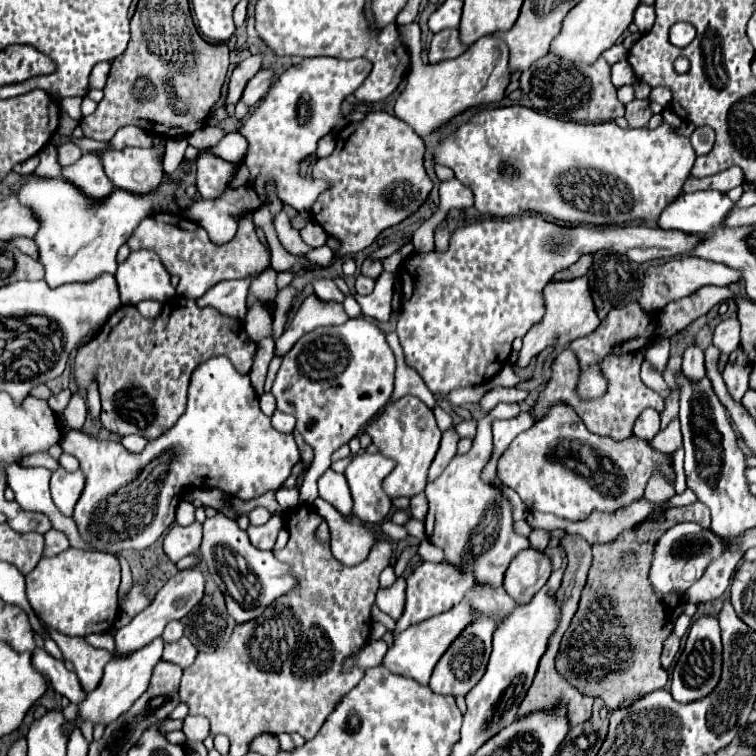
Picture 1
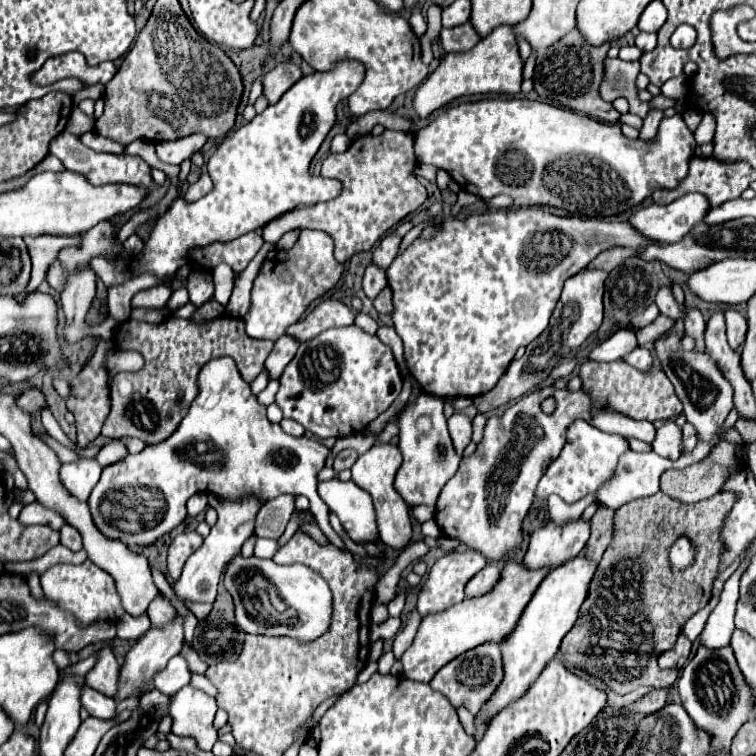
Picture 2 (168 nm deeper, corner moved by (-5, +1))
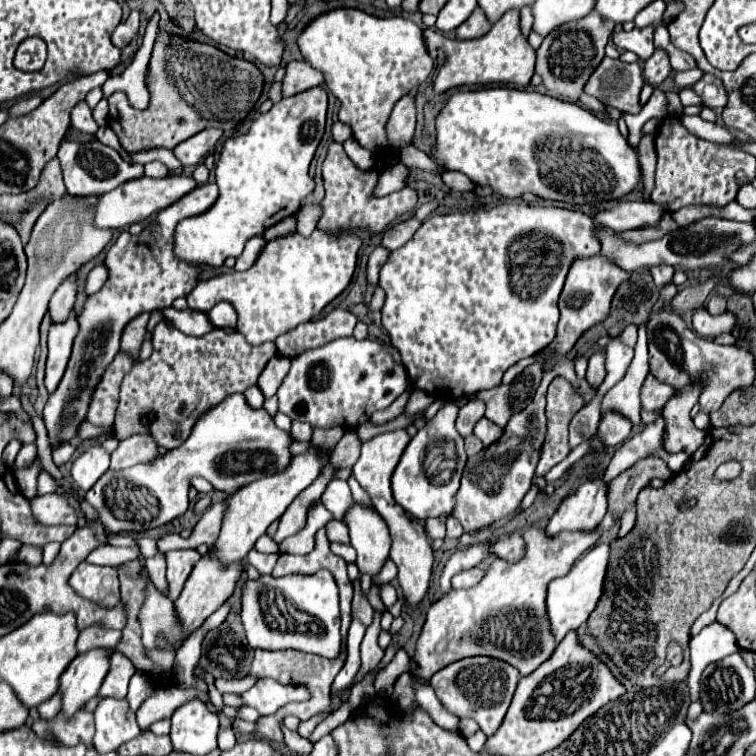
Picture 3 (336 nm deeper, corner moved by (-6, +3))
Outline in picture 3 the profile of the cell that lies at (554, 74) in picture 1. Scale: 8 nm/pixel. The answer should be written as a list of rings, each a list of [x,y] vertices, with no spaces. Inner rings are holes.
[[[592,11],[588,13],[588,17],[570,21],[568,25],[560,25],[560,29],[554,29],[552,33],[548,33],[548,37],[544,37],[544,43],[536,51],[536,73],[542,77],[544,87],[550,91],[550,95],[566,97],[566,101],[578,103],[578,97],[584,91],[584,83],[604,57],[604,47],[608,43],[608,37],[612,35],[612,29],[612,21],[602,21],[600,13]]]

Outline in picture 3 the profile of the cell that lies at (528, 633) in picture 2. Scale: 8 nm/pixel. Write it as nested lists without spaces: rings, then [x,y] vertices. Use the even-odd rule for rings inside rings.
[[[598,543],[590,551],[586,551],[570,569],[568,575],[554,579],[552,585],[548,585],[548,619],[552,625],[552,631],[556,635],[556,641],[562,641],[564,635],[572,629],[578,629],[582,623],[586,623],[588,615],[596,609],[600,597],[602,597],[602,587],[604,587],[604,577],[606,577],[606,567],[610,559],[610,545],[608,543]]]

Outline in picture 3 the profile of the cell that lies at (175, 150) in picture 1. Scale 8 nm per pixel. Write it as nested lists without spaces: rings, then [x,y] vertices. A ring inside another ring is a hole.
[[[154,161],[144,165],[144,174],[152,178],[162,178],[169,173],[166,165],[161,162]]]

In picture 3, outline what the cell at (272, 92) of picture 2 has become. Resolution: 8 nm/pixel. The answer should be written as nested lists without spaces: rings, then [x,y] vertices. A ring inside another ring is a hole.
[[[292,61],[286,65],[286,77],[282,83],[284,97],[292,97],[294,93],[302,93],[320,85],[324,85],[322,73],[316,71],[308,61]]]

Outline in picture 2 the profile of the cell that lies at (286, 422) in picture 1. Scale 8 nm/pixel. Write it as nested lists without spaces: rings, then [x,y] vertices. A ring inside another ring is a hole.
[[[283,419],[279,425],[281,425],[281,429],[283,429],[285,433],[295,435],[295,437],[301,437],[301,435],[305,433],[303,425],[299,425],[299,423],[297,423],[297,421],[293,421],[293,419]]]

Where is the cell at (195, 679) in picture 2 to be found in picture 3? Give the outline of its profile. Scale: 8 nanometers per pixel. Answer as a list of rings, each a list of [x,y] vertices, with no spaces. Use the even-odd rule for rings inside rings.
[[[258,679],[252,689],[240,695],[242,701],[262,715],[272,715],[280,707],[292,701],[306,701],[310,697],[308,689],[294,685],[280,685],[276,679]]]

